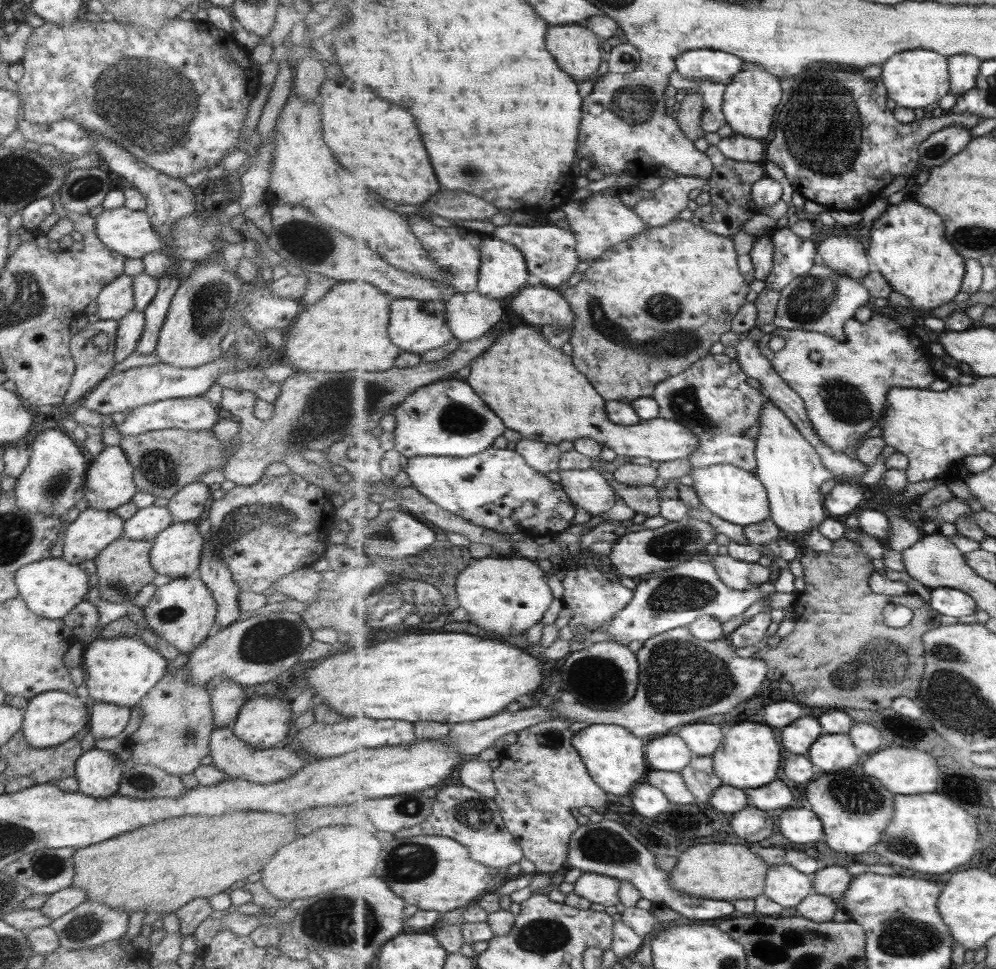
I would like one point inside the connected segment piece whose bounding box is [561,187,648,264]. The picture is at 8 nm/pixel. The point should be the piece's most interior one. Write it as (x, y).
(598, 222)

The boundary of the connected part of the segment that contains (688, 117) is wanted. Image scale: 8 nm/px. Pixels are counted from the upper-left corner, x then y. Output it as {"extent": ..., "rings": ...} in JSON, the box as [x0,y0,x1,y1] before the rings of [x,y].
{"extent":[678,89,706,139],"rings":[[[691,89],[681,102],[678,121],[683,132],[691,139],[703,138],[706,130],[702,127],[702,118],[705,112],[705,99],[696,89]]]}

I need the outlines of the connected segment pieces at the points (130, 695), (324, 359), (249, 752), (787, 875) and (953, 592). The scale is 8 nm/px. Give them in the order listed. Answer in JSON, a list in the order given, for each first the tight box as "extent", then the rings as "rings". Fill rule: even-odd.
[{"extent":[81,636,166,708],"rings":[[[97,636],[85,645],[81,659],[83,683],[87,687],[88,697],[97,702],[132,708],[139,704],[139,700],[166,672],[166,660],[136,636],[116,636],[108,639]]]},{"extent":[282,281,401,372],"rings":[[[337,281],[315,304],[307,306],[296,317],[293,326],[282,334],[286,344],[283,354],[287,364],[299,370],[347,372],[367,370],[385,372],[395,366],[401,350],[389,338],[393,297],[367,282]]]},{"extent":[208,726,308,784],"rings":[[[223,726],[223,728],[215,727],[209,738],[208,755],[211,757],[211,765],[231,778],[267,784],[286,779],[308,763],[301,756],[285,749],[283,745],[265,748],[265,750],[255,750],[255,748],[247,746],[243,740],[237,740],[235,737],[230,728]]]},{"extent":[764,864,814,908],"rings":[[[791,864],[772,866],[767,873],[764,895],[783,906],[796,908],[813,890],[814,875],[801,872]]]},{"extent":[930,587,979,619],"rings":[[[939,587],[930,590],[930,604],[945,616],[954,616],[957,619],[975,614],[979,609],[978,602],[973,595],[961,589]]]}]

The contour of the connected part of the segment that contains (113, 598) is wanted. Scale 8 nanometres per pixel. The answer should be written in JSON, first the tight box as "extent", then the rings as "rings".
{"extent":[94,537,156,604],"rings":[[[119,537],[102,548],[94,558],[96,575],[98,576],[97,586],[99,587],[101,598],[109,602],[130,604],[138,590],[145,585],[149,585],[156,572],[151,568],[149,562],[149,549],[152,541],[131,540],[127,537]]]}

